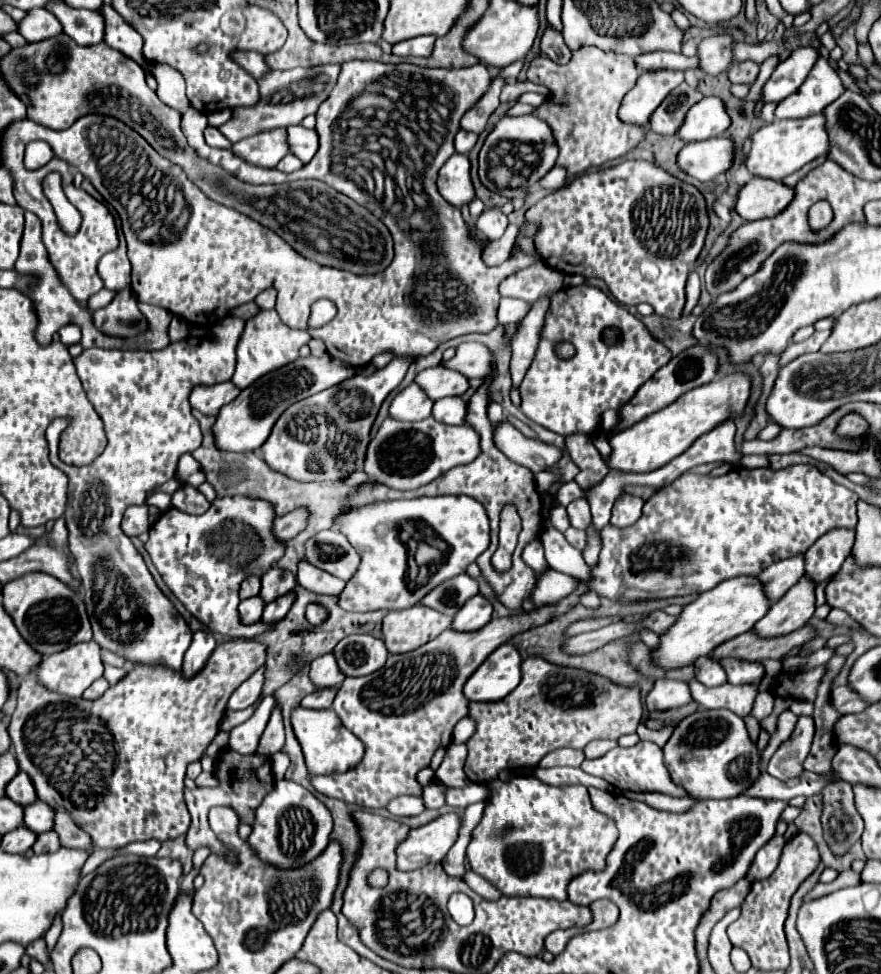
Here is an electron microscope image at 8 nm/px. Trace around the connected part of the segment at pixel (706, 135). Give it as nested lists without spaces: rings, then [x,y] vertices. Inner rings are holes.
[[[704,97],[686,115],[678,137],[686,143],[720,137],[730,127],[730,117],[718,97]]]

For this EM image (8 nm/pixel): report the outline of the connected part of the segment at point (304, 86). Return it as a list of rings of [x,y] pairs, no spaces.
[[[320,65],[320,67],[296,67],[288,71],[272,71],[264,79],[258,81],[260,85],[260,103],[251,108],[238,107],[234,109],[232,119],[220,126],[220,132],[228,138],[232,144],[262,131],[280,127],[280,123],[286,125],[298,125],[306,115],[314,115],[320,107],[320,103],[332,93],[336,79],[338,79],[340,67],[338,65]]]

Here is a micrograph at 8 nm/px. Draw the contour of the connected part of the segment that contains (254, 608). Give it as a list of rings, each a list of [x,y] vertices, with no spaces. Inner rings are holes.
[[[250,597],[250,599],[242,601],[240,607],[238,607],[238,611],[242,615],[242,623],[244,625],[252,625],[252,623],[260,621],[262,609],[264,609],[264,603],[262,603],[260,597]]]

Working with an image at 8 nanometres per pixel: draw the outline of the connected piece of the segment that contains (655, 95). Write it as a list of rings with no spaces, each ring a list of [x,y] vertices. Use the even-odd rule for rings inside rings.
[[[644,71],[634,89],[630,89],[620,107],[620,119],[636,125],[648,125],[650,115],[662,99],[684,81],[684,71]]]

